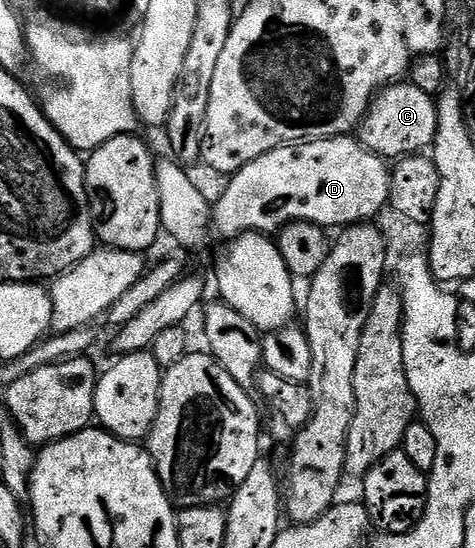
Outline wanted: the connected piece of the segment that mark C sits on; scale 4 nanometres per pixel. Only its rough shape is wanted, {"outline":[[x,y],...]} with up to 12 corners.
{"outline":[[413,83],[370,102],[357,140],[383,159],[434,144],[438,103]]}

